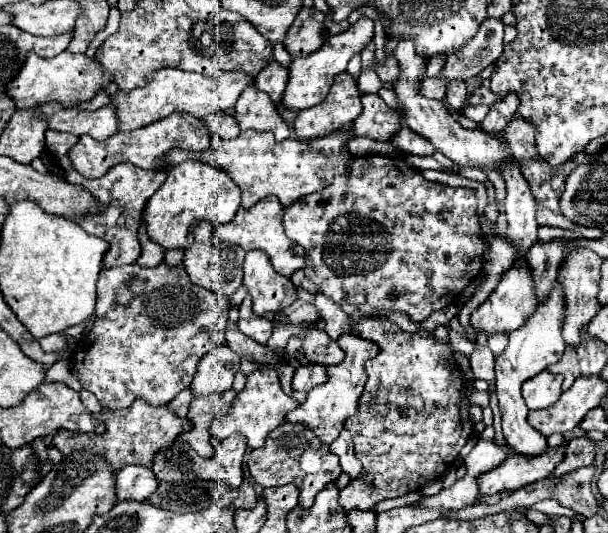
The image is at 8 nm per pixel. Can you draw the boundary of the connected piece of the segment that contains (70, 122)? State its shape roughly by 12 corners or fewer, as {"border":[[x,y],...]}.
{"border":[[43,104],[35,116],[55,132],[107,140],[117,134],[115,108],[95,112]]}

